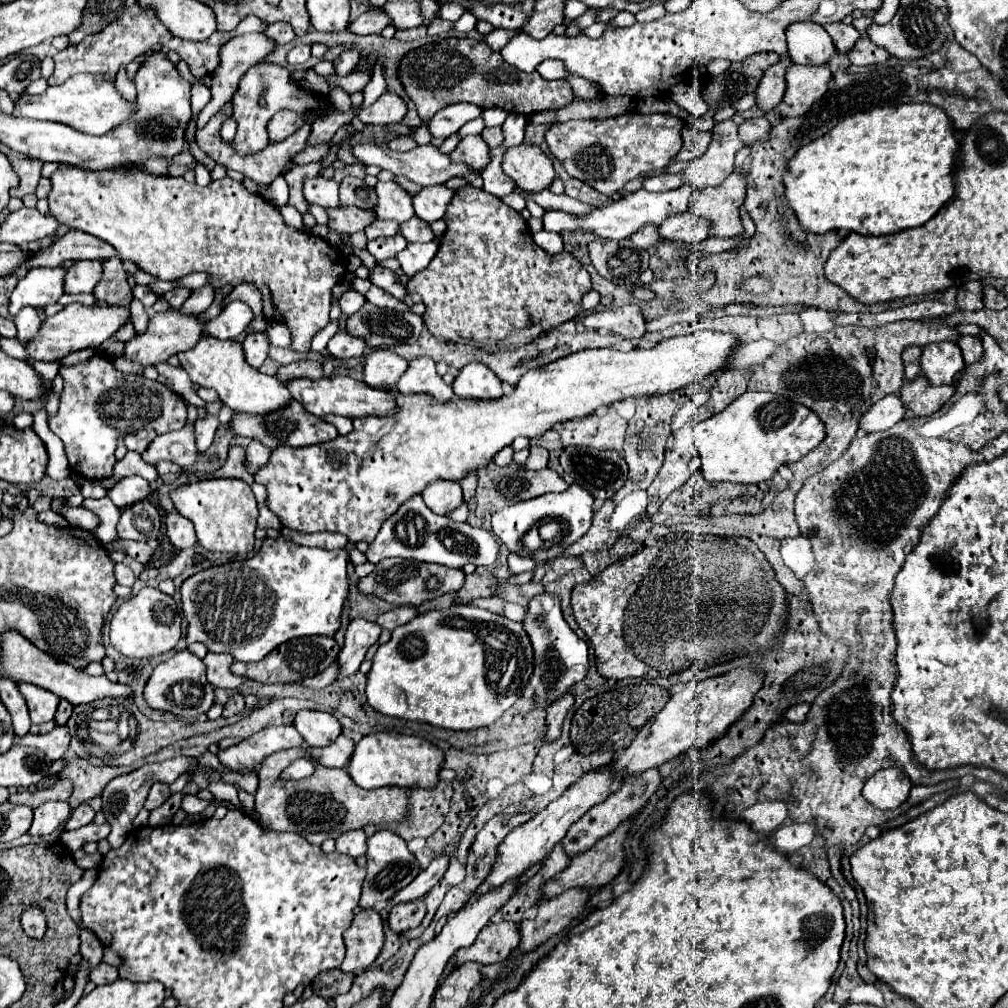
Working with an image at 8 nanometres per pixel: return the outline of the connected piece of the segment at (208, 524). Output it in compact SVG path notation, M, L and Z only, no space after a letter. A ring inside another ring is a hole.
M202 479L174 489L170 499L174 501L178 513L194 523L198 543L204 549L242 555L254 549L258 505L248 483L240 479Z

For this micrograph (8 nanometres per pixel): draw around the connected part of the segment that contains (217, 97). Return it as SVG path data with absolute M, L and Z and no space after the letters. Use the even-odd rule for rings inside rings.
M246 33L246 35L238 35L238 37L230 39L230 41L222 47L222 51L220 51L220 65L218 65L216 71L212 73L212 75L214 75L212 87L210 87L210 91L212 91L212 101L210 101L210 103L202 109L202 113L198 115L198 121L196 121L196 127L198 127L198 129L202 129L202 127L220 111L220 107L226 105L226 103L232 99L232 95L234 95L236 87L238 87L240 77L242 77L252 65L264 61L274 49L276 49L276 43L274 43L274 39L268 39L266 33Z

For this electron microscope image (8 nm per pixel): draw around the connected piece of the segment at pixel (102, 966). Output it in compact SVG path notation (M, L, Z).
M98 963L92 971L90 971L90 981L94 981L96 985L104 985L104 983L114 983L118 979L118 969L108 965L108 963Z

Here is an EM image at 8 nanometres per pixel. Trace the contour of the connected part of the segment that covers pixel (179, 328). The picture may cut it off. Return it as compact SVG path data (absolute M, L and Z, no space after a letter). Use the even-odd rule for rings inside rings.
M170 307L166 313L156 313L156 315L152 315L152 319L150 319L148 329L146 329L144 335L132 337L132 339L126 343L126 347L124 347L124 357L126 357L126 359L132 359L132 361L138 361L138 363L142 363L144 367L154 365L154 363L158 363L158 361L166 361L170 355L176 355L176 353L180 353L180 351L188 351L190 347L194 347L194 345L200 341L202 333L204 333L204 325L206 325L206 323L200 321L196 313L186 315L186 313L182 313L180 309L172 309L172 307Z

